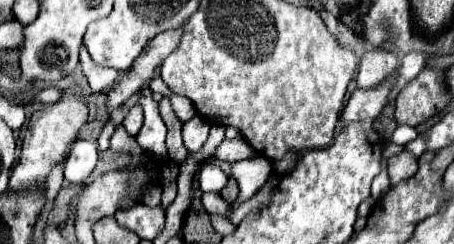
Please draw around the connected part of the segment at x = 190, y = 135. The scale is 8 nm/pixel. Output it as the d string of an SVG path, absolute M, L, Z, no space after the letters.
M196 115L184 123L182 135L184 135L184 145L190 153L196 153L198 149L202 149L202 145L206 143L206 137L208 137L208 129L210 129L210 123L206 119L202 119L200 115Z

